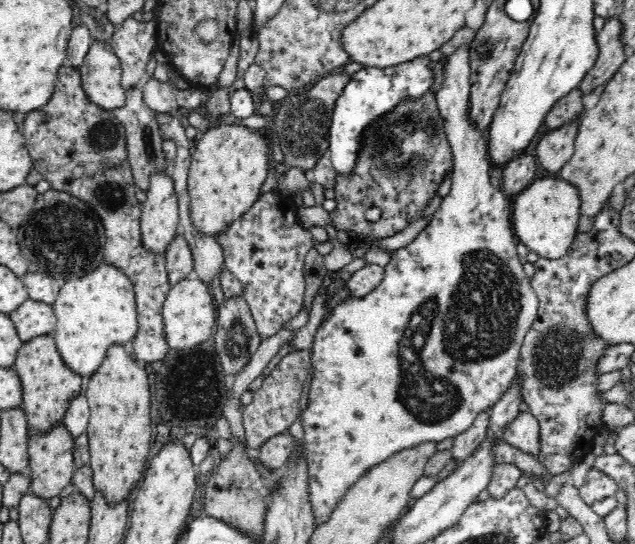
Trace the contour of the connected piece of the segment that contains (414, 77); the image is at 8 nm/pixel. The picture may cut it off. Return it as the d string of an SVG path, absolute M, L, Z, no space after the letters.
M421 56L391 67L375 68L364 66L349 78L343 93L337 98L334 111L330 117L329 147L327 156L338 173L351 177L357 163L357 153L363 145L363 133L366 127L373 125L383 115L392 113L401 101L423 99L427 93L434 93L433 81L435 70L431 67L432 59Z

